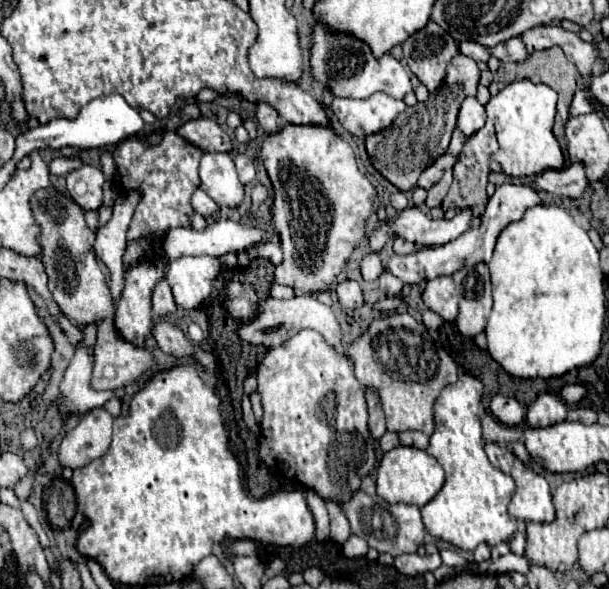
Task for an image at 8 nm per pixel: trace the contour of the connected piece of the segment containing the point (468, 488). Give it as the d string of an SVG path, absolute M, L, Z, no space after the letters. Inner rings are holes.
M465 372L455 384L443 388L435 402L435 432L427 448L427 454L437 458L443 466L447 480L441 492L421 508L423 524L431 536L461 550L475 550L479 544L489 544L493 548L501 542L509 542L519 530L517 520L507 512L515 494L515 482L499 468L493 468L483 450L479 416L481 390L483 384Z

